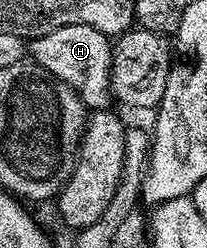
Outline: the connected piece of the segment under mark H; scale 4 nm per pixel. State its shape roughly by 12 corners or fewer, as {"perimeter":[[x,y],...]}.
{"perimeter":[[89,24],[32,39],[28,53],[88,111],[112,105],[112,39]]}

